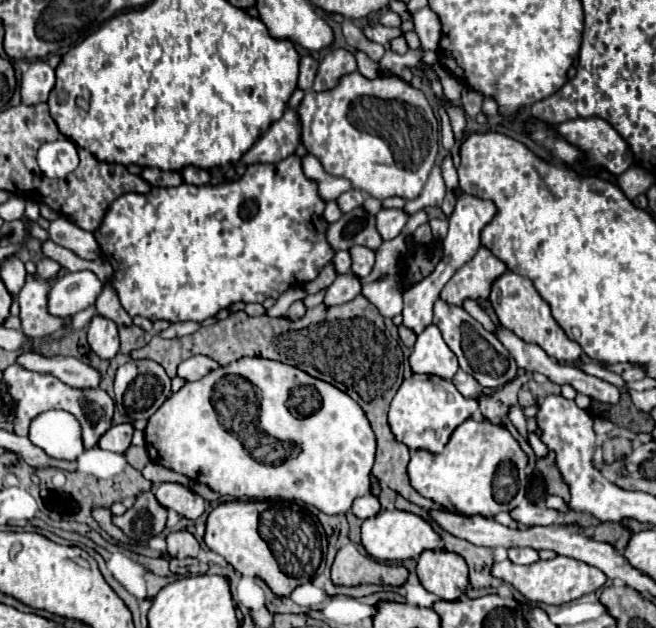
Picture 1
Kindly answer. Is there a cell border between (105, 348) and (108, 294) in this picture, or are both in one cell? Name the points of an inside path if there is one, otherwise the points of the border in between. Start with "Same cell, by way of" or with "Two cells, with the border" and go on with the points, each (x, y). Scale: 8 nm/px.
Two cells, with the border (96, 314), (101, 315), (102, 318), (110, 319), (110, 322), (115, 322), (118, 325), (118, 327)

